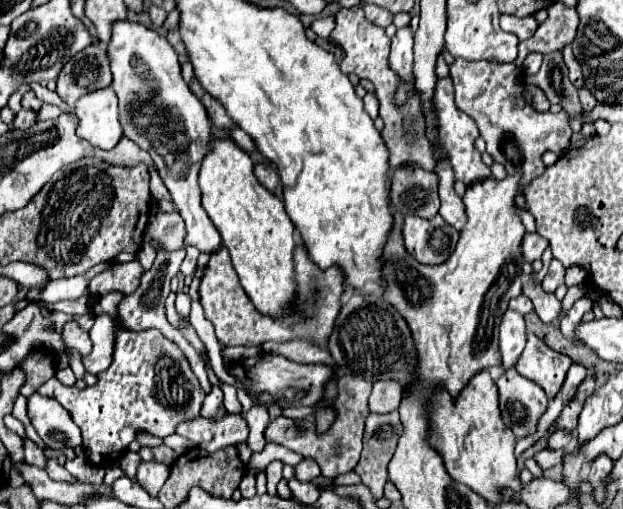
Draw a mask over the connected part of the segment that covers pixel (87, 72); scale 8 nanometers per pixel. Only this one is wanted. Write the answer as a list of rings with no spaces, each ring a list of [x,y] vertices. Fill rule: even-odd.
[[[90,45],[76,53],[58,75],[58,95],[68,105],[74,105],[78,97],[104,89],[112,83],[110,59],[106,55],[106,45]]]

